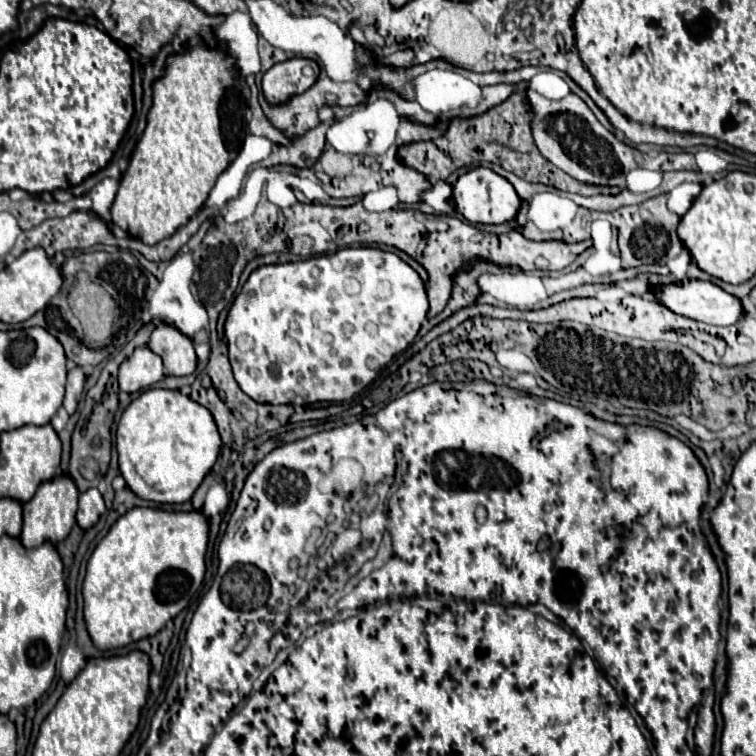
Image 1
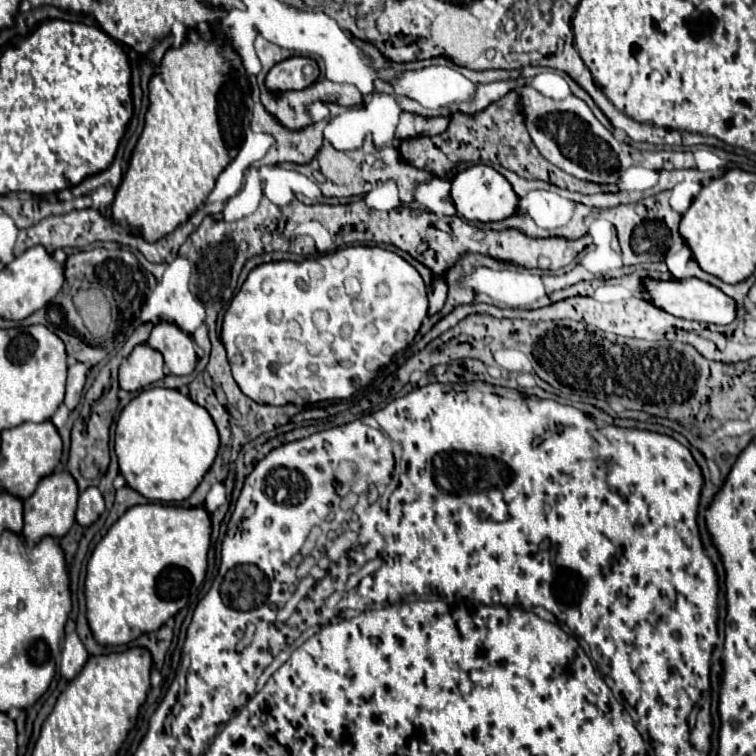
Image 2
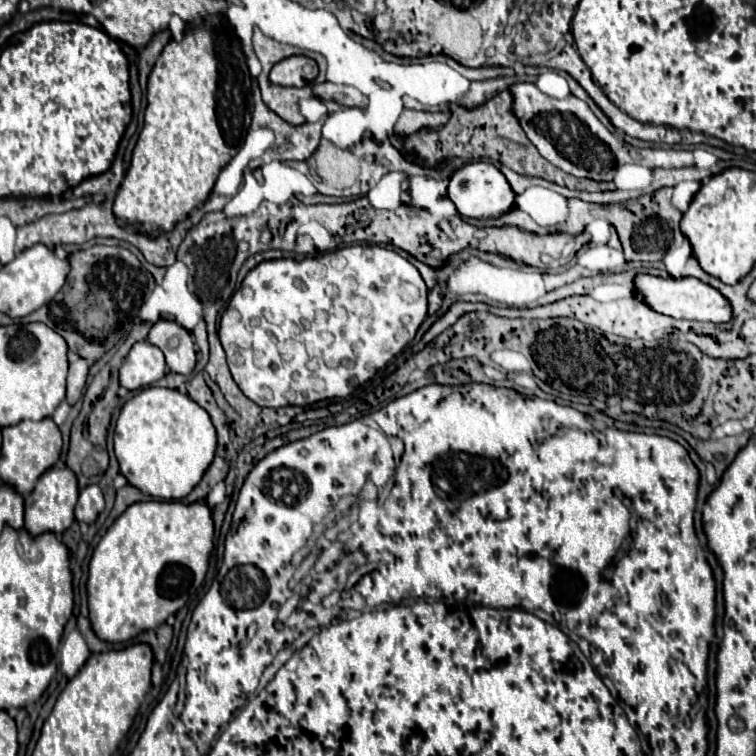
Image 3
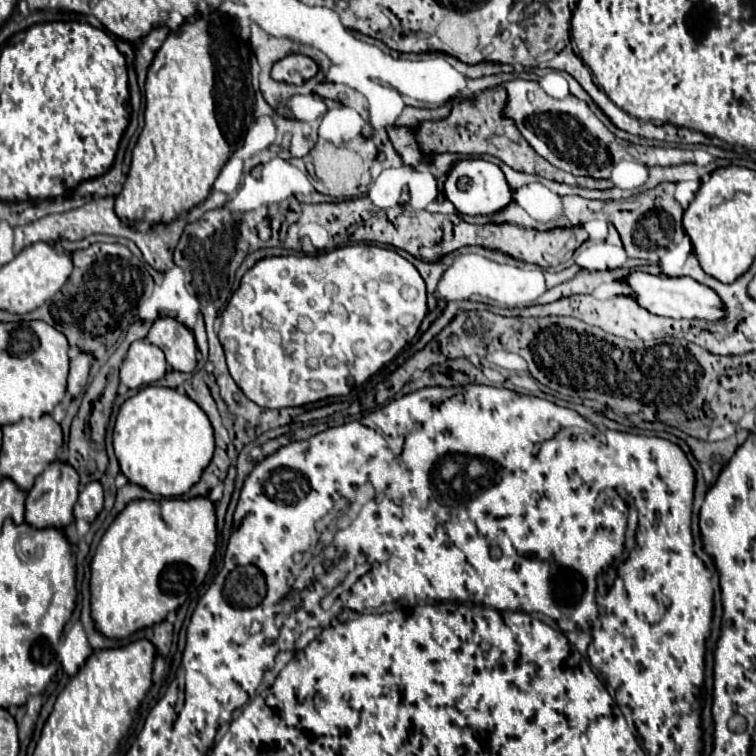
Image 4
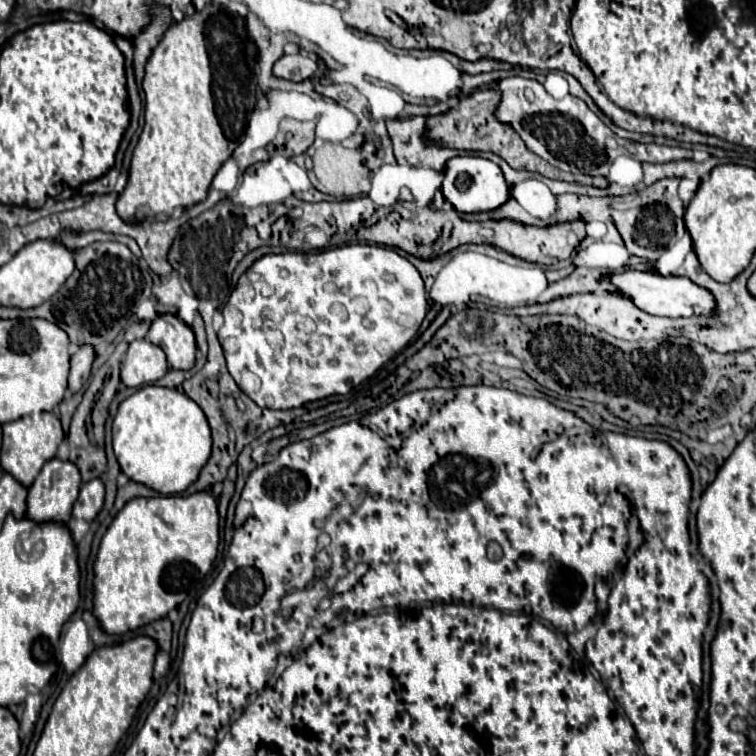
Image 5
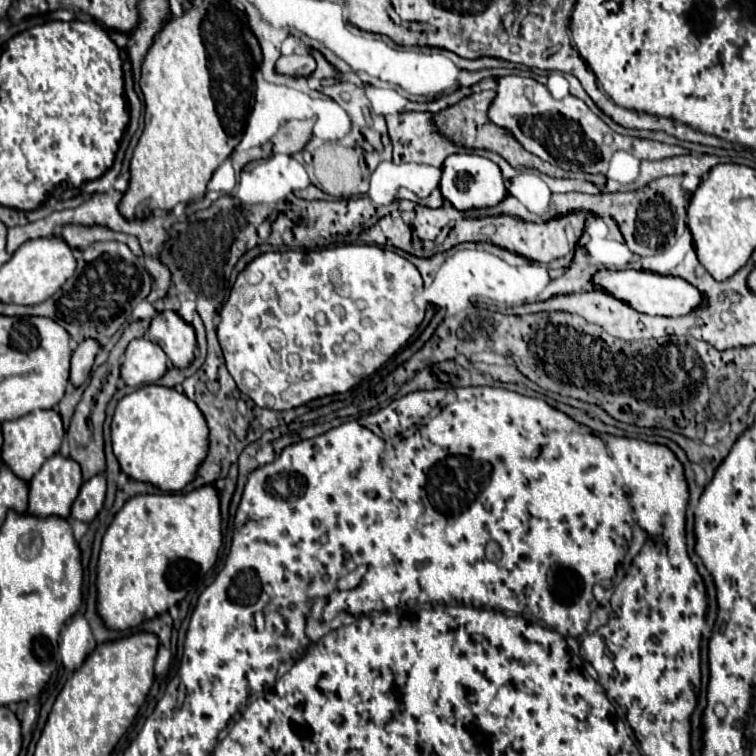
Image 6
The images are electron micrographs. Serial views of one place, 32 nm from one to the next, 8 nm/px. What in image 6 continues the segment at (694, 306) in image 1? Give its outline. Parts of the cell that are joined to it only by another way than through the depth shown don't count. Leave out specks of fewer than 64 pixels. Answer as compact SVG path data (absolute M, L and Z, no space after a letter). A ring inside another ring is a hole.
M598 270L592 274L592 284L602 288L606 294L630 304L636 312L660 314L660 316L682 316L702 304L702 294L682 278L660 276L646 270Z

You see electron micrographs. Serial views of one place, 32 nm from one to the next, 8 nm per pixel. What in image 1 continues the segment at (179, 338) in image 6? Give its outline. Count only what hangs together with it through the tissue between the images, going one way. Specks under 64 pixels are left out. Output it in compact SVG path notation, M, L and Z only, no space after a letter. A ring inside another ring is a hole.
M160 324L154 328L148 348L162 356L166 374L188 376L196 370L194 342L170 324Z

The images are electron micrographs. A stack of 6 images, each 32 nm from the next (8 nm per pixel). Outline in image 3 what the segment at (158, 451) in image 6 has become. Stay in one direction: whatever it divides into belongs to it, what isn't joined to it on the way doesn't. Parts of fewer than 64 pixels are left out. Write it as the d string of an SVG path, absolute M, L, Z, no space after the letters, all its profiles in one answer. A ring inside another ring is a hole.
M142 388L134 398L130 398L116 420L114 430L114 452L120 462L120 472L126 480L140 488L142 492L162 498L162 500L180 500L200 482L204 470L210 466L216 450L216 430L210 422L210 416L186 394L180 394L172 388Z

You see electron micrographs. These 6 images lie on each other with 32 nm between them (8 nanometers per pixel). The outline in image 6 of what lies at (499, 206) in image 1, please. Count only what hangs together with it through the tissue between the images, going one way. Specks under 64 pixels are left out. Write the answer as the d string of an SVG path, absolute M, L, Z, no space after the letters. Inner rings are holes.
M454 154L448 156L442 164L442 180L440 180L440 192L444 200L448 200L458 210L470 210L470 208L486 208L498 204L506 196L506 186L500 168L478 154Z

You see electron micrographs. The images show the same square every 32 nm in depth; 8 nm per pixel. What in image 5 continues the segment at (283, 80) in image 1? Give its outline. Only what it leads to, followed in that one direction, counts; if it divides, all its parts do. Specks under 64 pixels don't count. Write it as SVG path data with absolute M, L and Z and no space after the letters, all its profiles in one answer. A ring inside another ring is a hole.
M282 56L274 64L274 76L294 80L294 82L310 78L314 76L314 72L316 72L316 60L308 56Z

